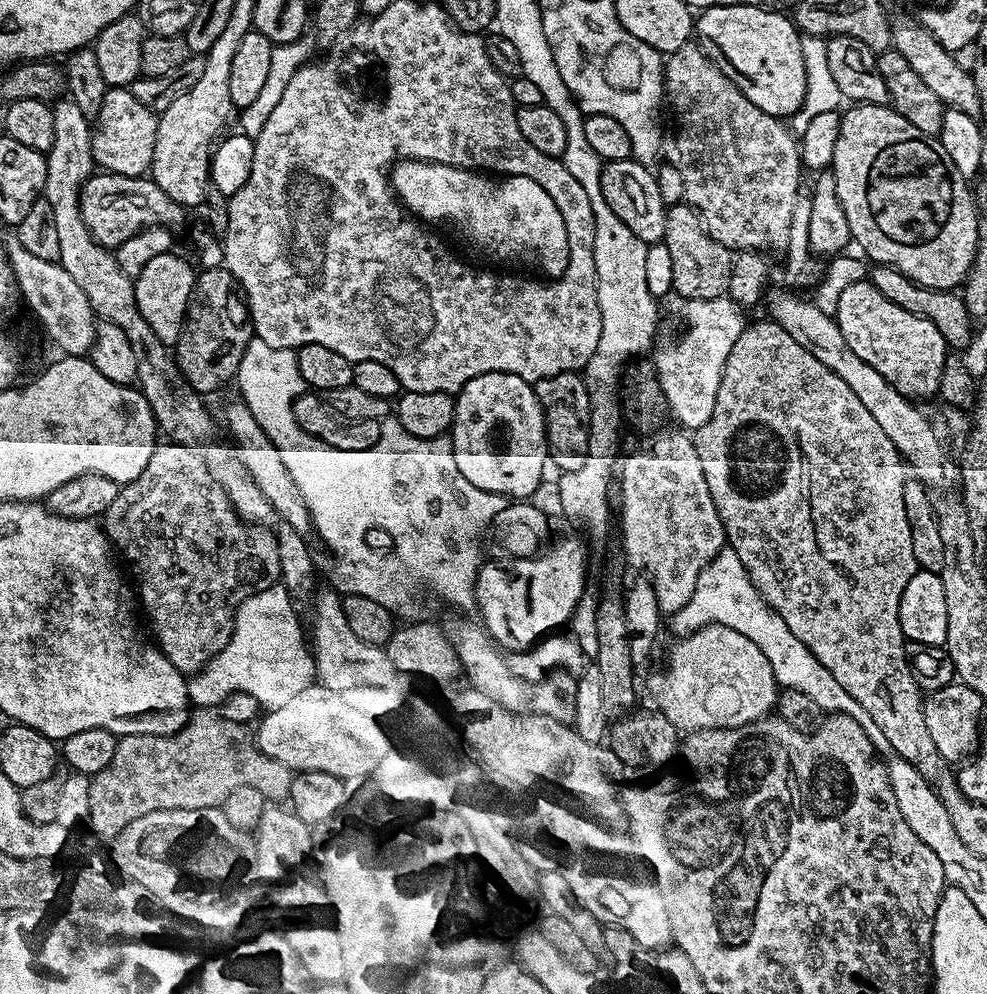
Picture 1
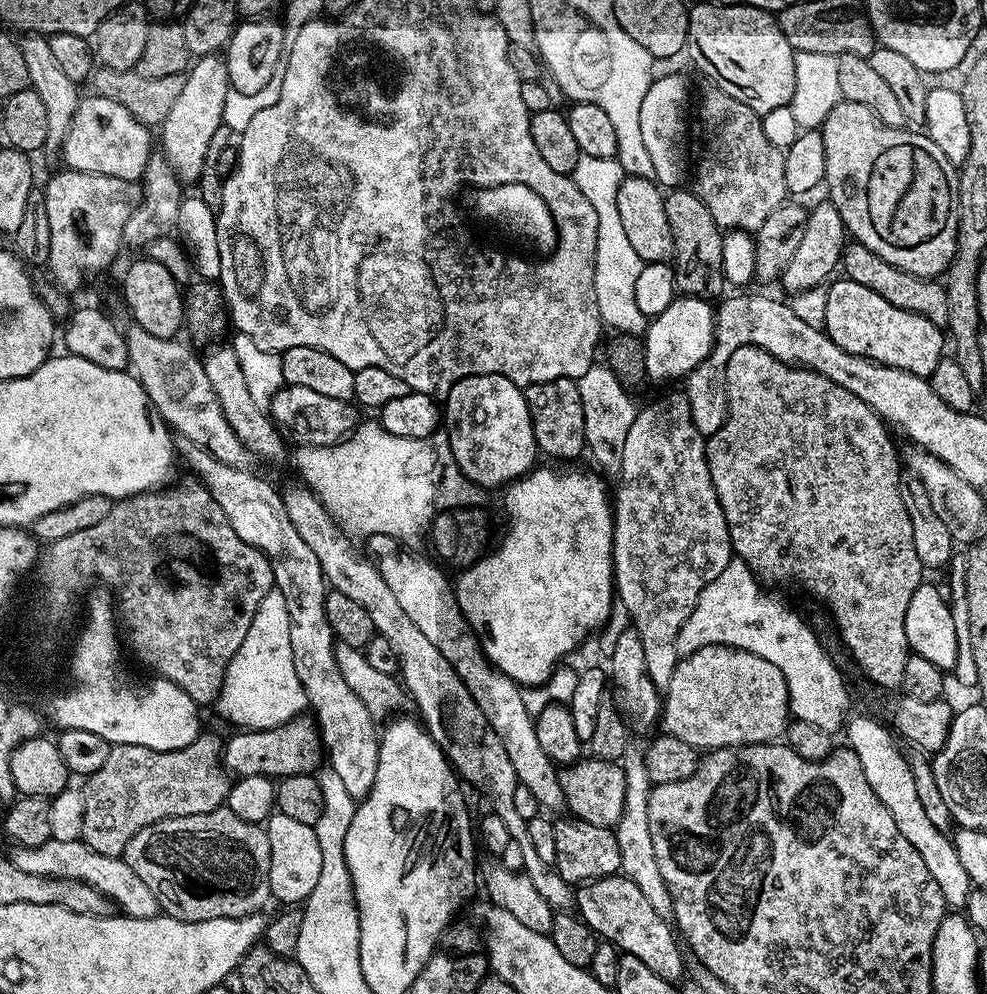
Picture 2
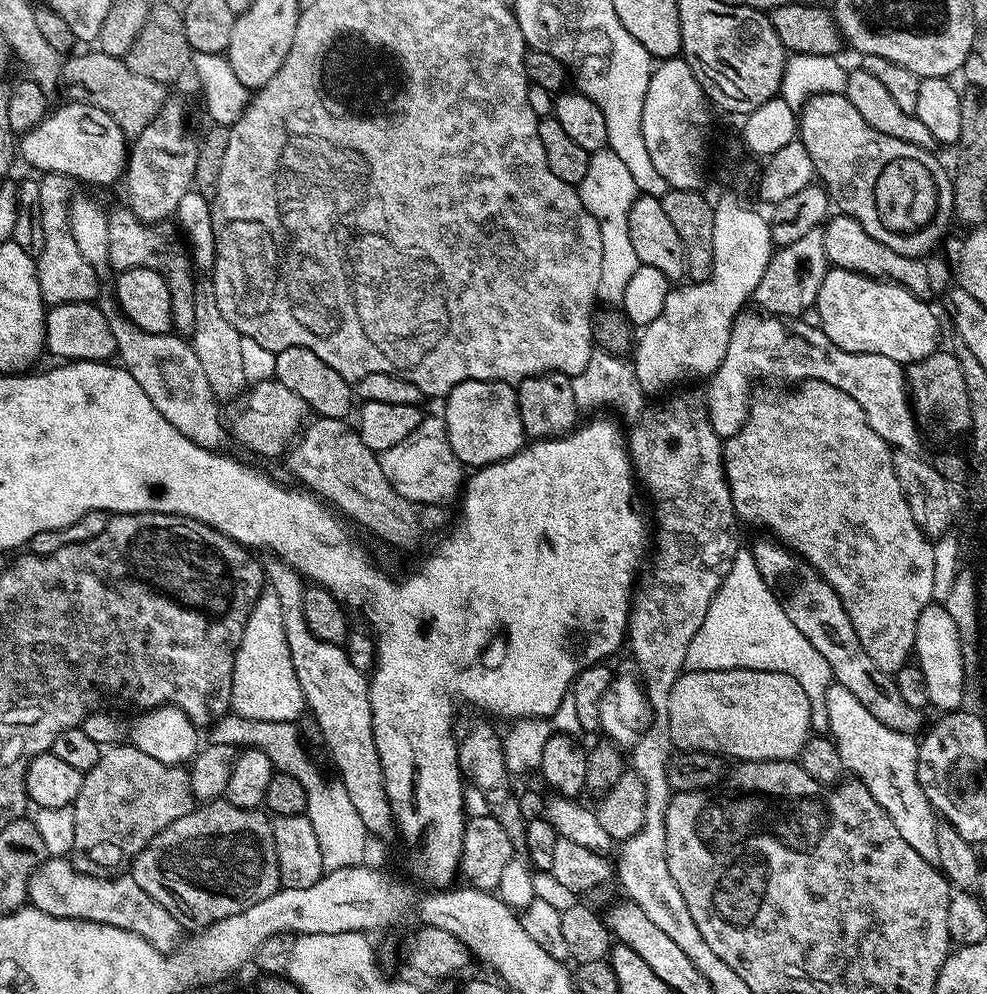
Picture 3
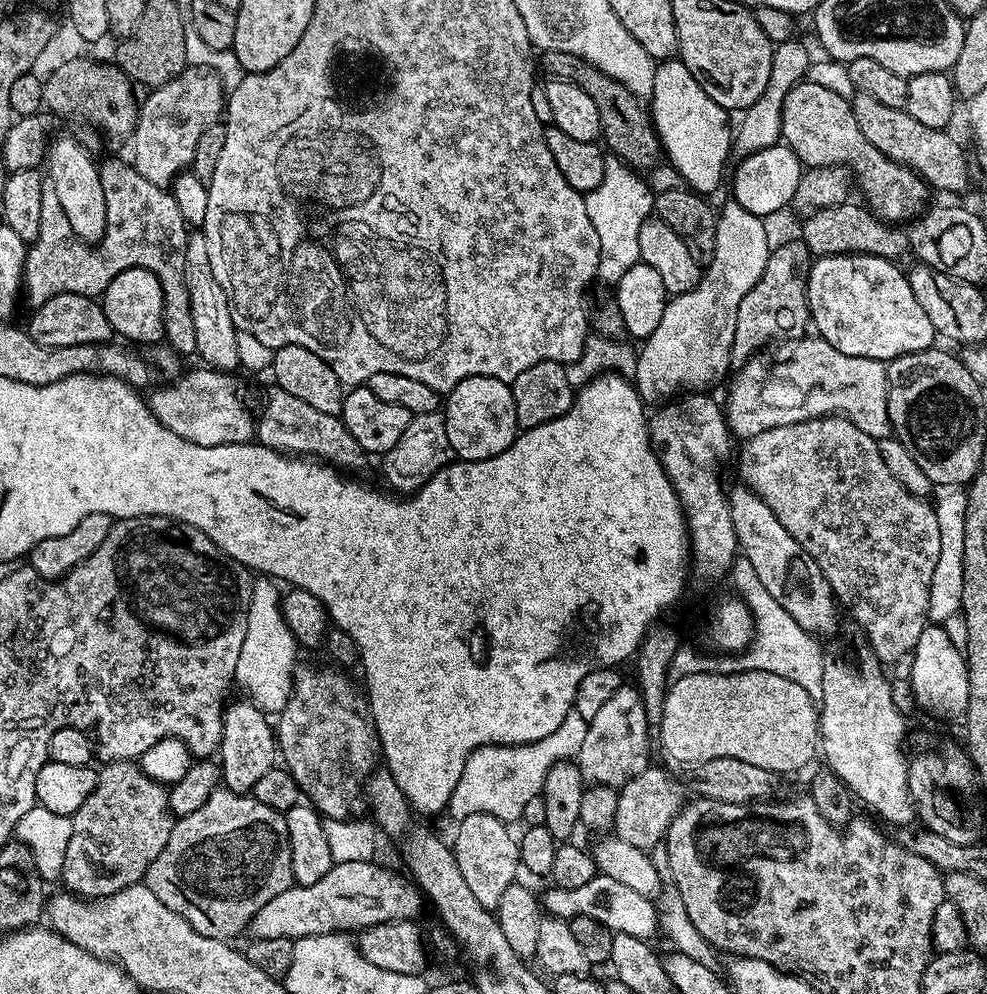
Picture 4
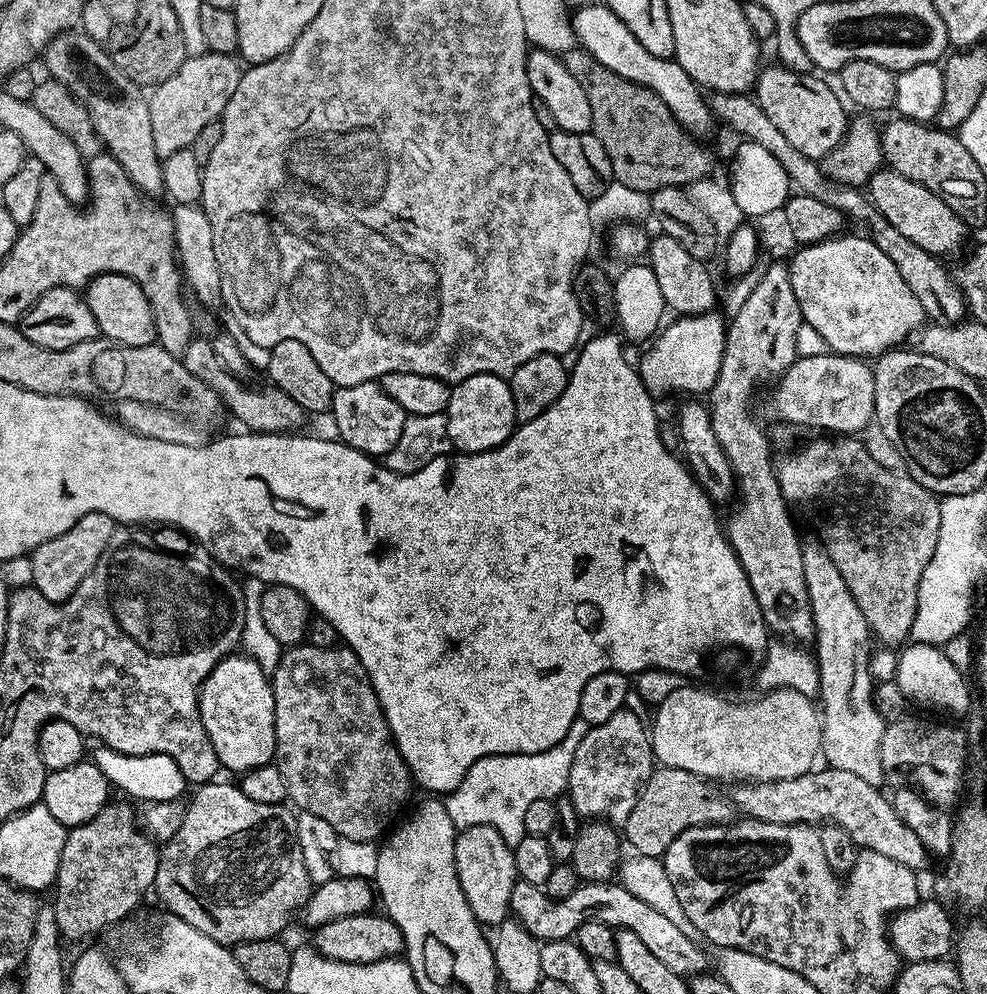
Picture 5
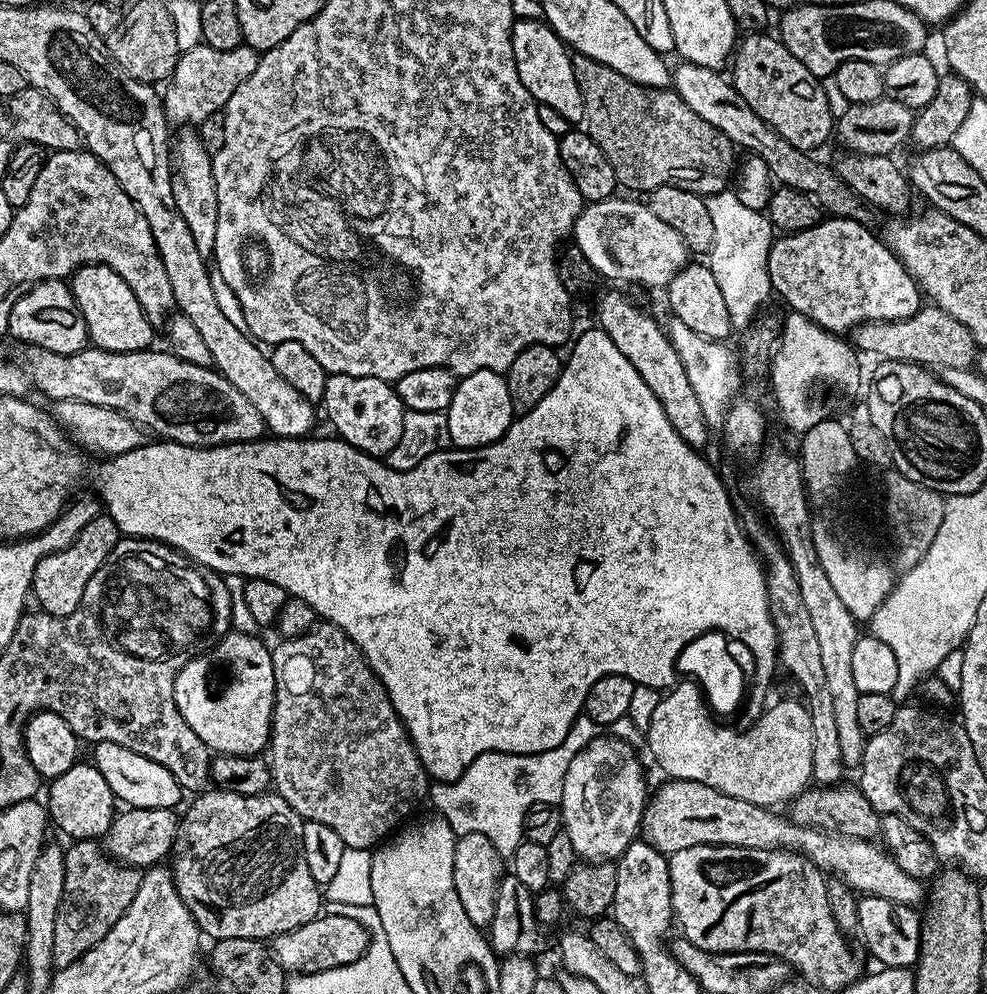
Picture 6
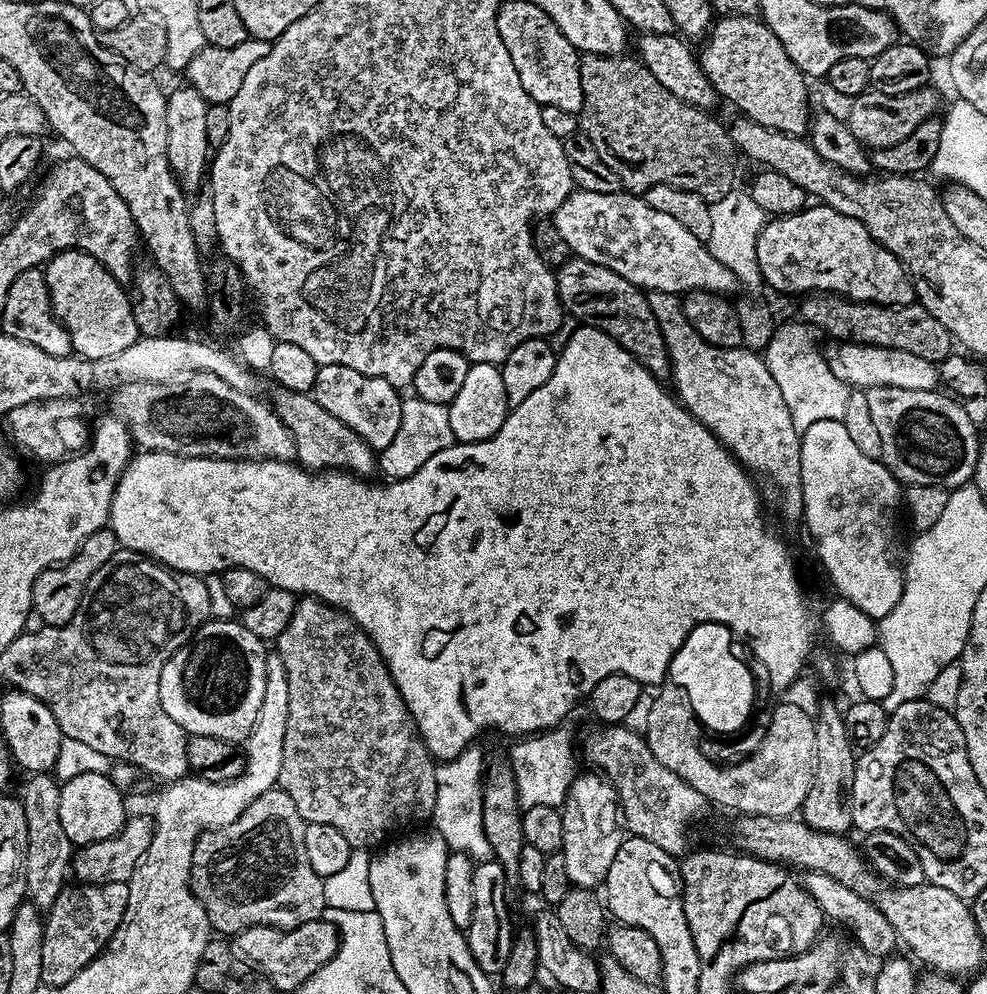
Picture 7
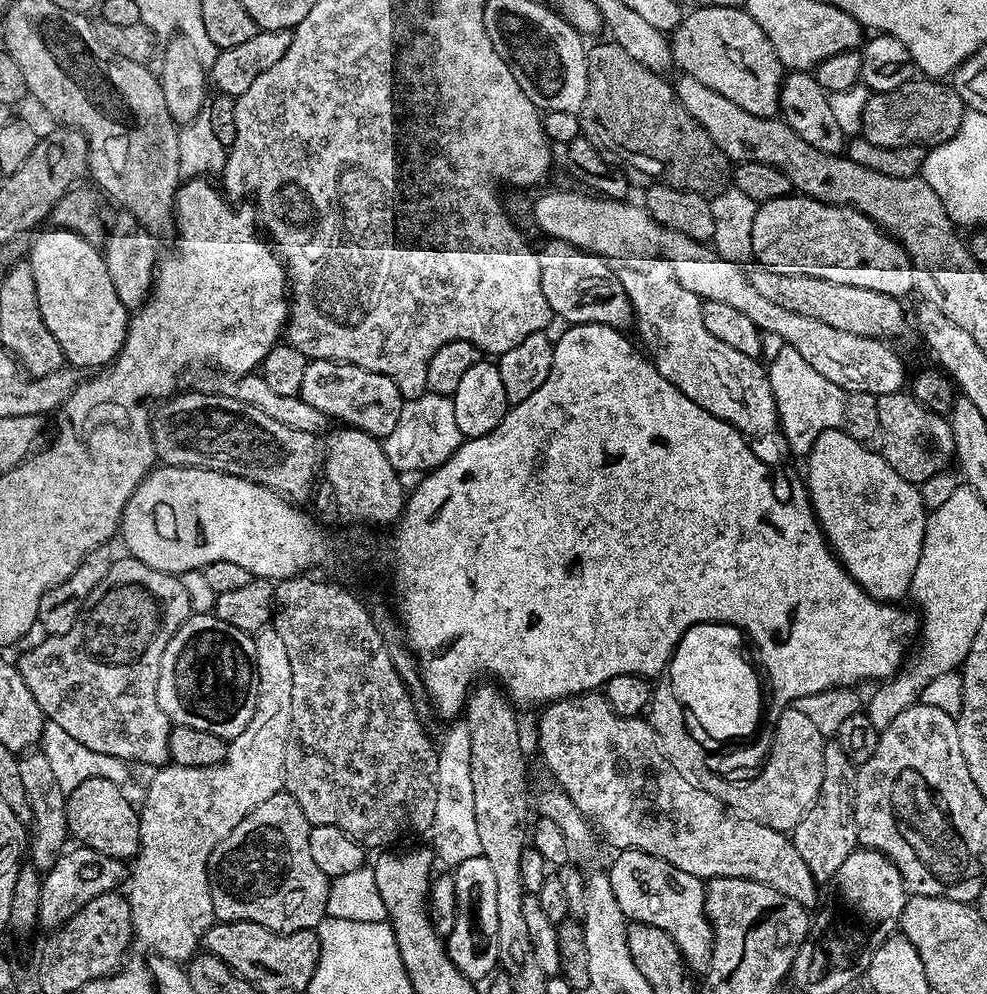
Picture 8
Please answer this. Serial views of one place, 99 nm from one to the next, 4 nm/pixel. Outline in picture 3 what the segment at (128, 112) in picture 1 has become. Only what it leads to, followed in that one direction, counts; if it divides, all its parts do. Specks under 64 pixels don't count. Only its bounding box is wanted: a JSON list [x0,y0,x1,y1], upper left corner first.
[18,100,129,184]

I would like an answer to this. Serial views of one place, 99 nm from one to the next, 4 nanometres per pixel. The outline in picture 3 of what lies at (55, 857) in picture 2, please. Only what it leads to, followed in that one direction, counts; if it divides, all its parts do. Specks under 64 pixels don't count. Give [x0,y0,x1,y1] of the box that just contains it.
[28,858,182,952]

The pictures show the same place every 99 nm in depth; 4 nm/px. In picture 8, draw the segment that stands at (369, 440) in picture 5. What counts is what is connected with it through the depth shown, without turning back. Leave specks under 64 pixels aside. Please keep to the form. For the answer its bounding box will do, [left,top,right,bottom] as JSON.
[299,360,405,438]

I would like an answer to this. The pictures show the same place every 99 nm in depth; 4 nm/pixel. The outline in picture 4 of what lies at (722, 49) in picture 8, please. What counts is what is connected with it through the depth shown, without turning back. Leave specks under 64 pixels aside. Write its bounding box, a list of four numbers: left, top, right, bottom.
[781,79,929,222]

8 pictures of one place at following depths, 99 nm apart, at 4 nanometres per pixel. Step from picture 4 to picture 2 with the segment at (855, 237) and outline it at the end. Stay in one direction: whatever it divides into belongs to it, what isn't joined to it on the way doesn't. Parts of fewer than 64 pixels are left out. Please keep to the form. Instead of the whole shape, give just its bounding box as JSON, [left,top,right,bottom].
[842,242,950,326]

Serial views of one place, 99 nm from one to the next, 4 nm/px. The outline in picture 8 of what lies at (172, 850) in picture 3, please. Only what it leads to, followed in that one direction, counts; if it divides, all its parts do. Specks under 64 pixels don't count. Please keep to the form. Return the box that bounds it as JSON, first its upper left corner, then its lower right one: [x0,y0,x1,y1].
[208,792,330,932]

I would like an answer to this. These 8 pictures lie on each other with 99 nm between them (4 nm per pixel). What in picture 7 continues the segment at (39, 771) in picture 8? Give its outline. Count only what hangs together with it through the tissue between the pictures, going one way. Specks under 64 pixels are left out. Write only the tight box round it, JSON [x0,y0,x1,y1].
[18,774,74,910]

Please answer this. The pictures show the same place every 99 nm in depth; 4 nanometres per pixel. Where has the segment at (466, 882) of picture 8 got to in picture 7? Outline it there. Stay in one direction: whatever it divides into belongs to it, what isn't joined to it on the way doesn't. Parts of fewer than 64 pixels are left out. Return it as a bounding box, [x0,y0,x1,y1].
[466,858,514,974]

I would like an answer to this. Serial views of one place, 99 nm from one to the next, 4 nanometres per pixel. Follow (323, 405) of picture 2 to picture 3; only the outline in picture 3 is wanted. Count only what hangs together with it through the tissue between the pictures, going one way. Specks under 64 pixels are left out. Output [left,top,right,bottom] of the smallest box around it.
[230,378,310,457]

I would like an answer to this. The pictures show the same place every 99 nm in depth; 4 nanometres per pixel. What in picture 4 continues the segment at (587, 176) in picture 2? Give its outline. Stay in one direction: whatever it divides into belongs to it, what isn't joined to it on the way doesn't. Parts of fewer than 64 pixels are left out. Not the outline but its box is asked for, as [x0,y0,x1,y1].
[584,154,654,286]

